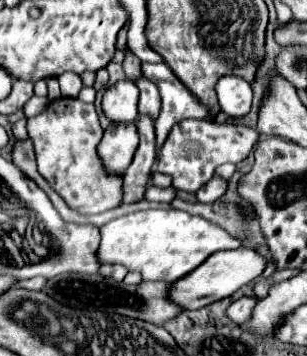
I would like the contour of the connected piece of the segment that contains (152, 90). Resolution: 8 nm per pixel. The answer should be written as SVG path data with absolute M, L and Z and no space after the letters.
M139 78L135 84L141 90L139 114L145 114L145 116L151 116L153 120L157 120L157 116L161 112L161 98L159 98L157 86L151 84L151 80L147 80L147 78Z

